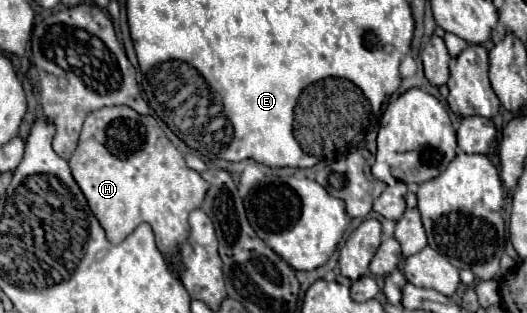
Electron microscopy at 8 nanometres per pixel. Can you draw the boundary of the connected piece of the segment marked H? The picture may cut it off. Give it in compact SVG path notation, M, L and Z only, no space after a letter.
M109 106L89 112L83 122L79 146L69 158L69 166L75 182L89 202L91 212L105 228L109 242L123 242L141 222L147 222L155 232L157 248L163 256L173 254L187 240L189 212L201 208L205 192L209 188L201 174L185 164L185 156L171 144L157 120L153 116L141 116L129 106Z

